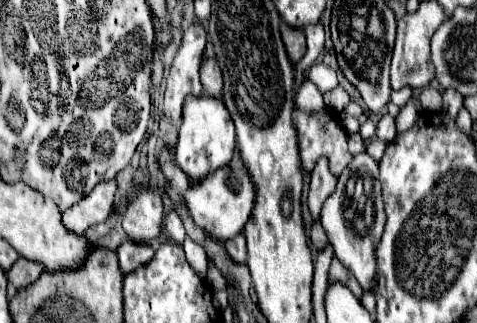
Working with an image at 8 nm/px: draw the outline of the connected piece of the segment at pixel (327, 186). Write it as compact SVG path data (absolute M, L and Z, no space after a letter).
M322 157L312 175L310 175L310 189L308 189L308 211L312 215L312 221L320 219L322 203L334 193L336 189L336 177L328 171L328 161Z

